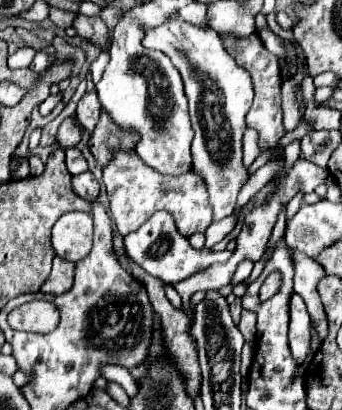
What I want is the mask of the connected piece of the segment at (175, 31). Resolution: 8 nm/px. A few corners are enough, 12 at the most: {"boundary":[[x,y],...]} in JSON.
{"boundary":[[143,27],[183,77],[193,169],[215,219],[233,213],[249,73],[209,27]]}

